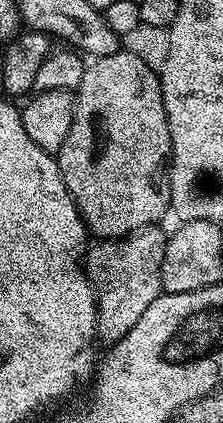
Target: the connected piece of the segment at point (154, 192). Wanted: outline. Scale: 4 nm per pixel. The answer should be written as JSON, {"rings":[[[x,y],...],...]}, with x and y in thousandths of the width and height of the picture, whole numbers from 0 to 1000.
{"rings":[[[534,121],[502,130],[417,137],[390,151],[377,168],[377,187],[359,187],[359,206],[332,220],[332,270],[323,272],[323,303],[305,310],[305,329],[287,329],[287,348],[251,366],[260,402],[278,407],[287,433],[341,480],[341,489],[368,511],[368,525],[386,532],[408,553],[426,551],[439,565],[507,565],[516,560],[565,560],[583,551],[605,551],[619,541],[668,541],[713,530],[740,504],[762,494],[762,350],[771,329],[753,310],[753,272],[735,262],[735,225],[726,222],[722,180],[637,135],[614,135],[601,125]]]}

